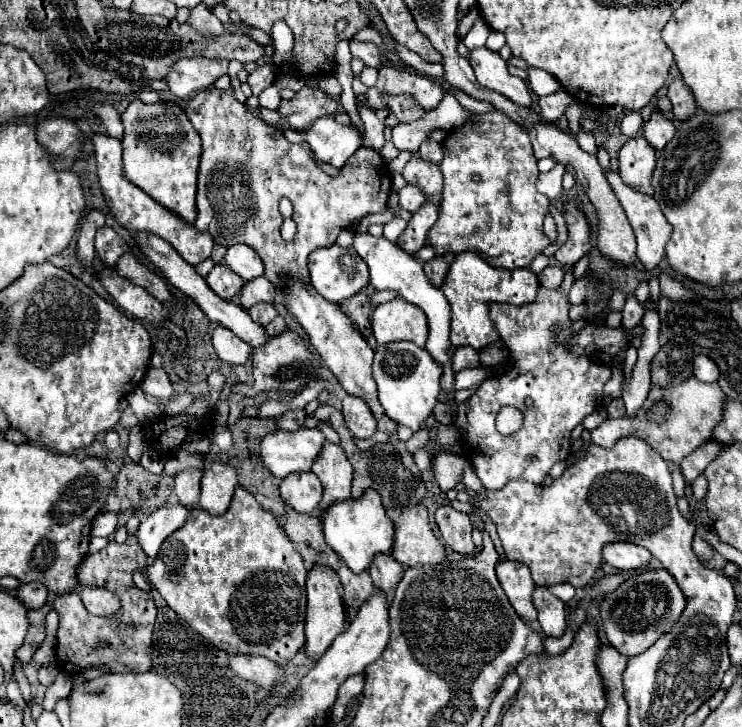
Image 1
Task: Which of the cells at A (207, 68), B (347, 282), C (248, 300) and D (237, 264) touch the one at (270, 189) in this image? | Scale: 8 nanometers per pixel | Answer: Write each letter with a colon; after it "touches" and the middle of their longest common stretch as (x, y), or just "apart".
A: touches (200, 91)
B: touches (309, 256)
C: touches (271, 281)
D: touches (255, 251)

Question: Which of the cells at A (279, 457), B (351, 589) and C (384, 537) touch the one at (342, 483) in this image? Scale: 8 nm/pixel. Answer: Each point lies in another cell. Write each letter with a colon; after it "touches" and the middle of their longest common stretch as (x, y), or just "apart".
A: touches (318, 455)
B: apart
C: touches (336, 501)

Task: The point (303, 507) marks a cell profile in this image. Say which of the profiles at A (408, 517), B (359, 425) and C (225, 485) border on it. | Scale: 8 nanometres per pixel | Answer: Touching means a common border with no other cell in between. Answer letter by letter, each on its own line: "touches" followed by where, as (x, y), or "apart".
A: apart
B: apart
C: apart

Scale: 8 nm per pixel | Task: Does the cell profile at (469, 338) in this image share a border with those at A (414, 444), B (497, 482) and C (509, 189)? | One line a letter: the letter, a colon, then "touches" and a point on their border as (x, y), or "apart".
A: apart
B: touches (506, 303)
C: touches (489, 262)

